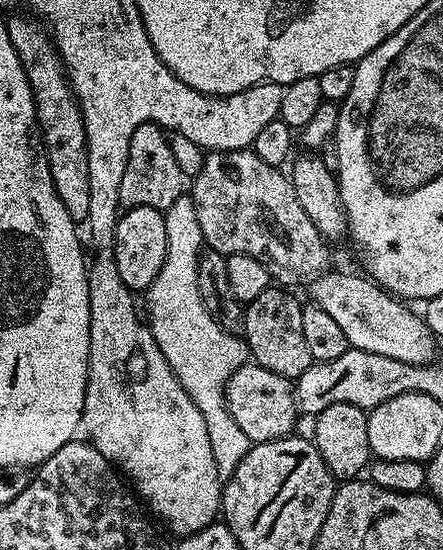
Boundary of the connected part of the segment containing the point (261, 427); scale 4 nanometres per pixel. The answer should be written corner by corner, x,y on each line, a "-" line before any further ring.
247,362
239,366
226,387
226,405
232,418
236,418
236,426
248,434
251,445
263,444
269,440
283,440
295,431
294,423
300,419
298,403
294,401
294,384
280,374
272,374
272,370
264,370
264,366

